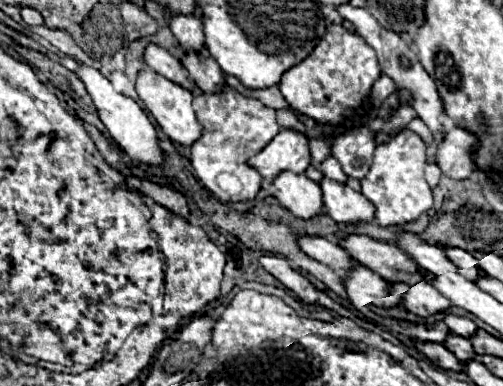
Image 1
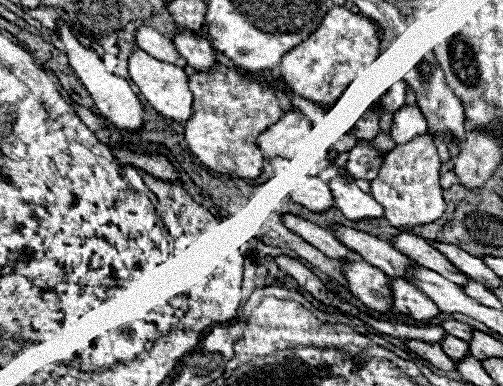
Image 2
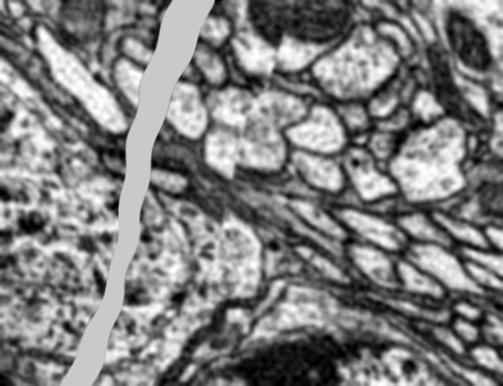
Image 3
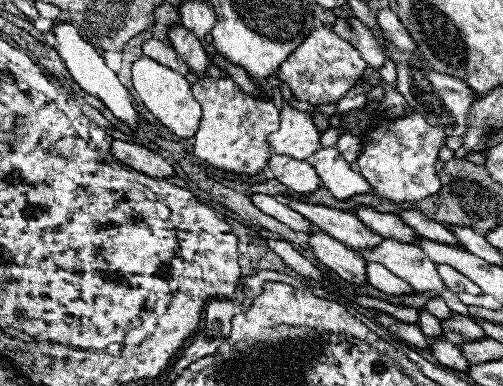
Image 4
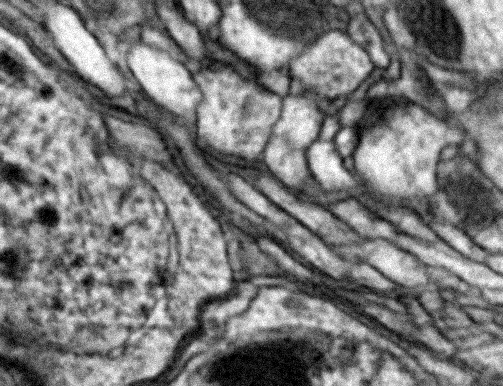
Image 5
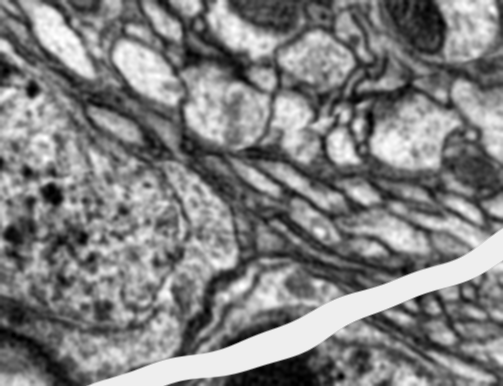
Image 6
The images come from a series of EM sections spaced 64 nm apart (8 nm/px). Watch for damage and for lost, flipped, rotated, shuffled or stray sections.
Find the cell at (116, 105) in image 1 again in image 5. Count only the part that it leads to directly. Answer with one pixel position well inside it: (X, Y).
(81, 49)

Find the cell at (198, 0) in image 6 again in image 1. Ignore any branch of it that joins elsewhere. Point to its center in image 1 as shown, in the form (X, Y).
(189, 31)

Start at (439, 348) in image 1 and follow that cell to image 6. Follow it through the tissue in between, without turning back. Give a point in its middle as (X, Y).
(406, 321)

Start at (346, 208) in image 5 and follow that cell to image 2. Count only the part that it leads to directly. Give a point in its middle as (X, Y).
(416, 248)

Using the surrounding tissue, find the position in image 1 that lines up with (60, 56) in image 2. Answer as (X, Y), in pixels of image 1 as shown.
(65, 69)

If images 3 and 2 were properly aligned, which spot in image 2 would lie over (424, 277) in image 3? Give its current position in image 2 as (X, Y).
(411, 291)

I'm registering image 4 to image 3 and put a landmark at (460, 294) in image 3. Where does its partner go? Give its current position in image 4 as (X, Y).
(438, 302)

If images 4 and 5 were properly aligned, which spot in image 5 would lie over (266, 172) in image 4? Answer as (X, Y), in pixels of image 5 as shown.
(261, 166)

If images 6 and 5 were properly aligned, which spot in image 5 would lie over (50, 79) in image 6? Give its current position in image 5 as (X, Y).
(65, 82)

